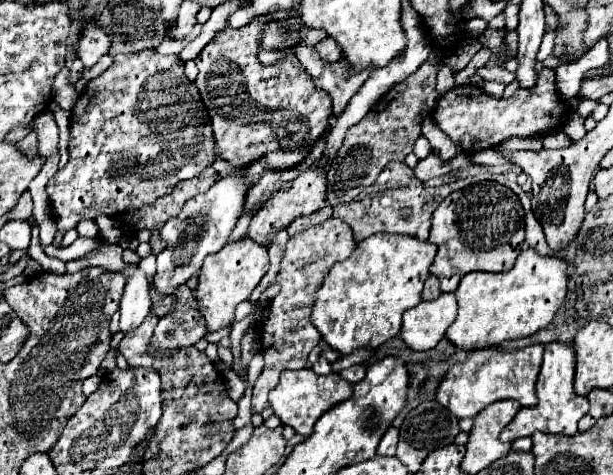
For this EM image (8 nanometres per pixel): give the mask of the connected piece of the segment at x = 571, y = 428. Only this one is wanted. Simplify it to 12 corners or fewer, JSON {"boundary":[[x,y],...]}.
{"boundary":[[545,346],[539,404],[521,408],[501,442],[573,436],[589,402],[573,390],[575,352]]}

